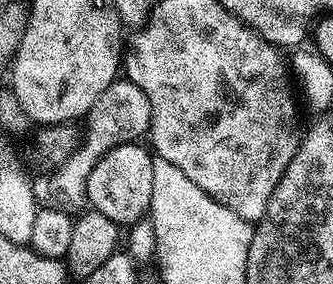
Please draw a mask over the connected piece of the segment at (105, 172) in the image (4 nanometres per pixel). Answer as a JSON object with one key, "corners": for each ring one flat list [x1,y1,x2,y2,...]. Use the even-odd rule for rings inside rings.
{"corners":[[137,142,117,145,101,157,88,177,86,198,89,206,107,215,119,227,129,227,143,220,150,209,153,154]]}

